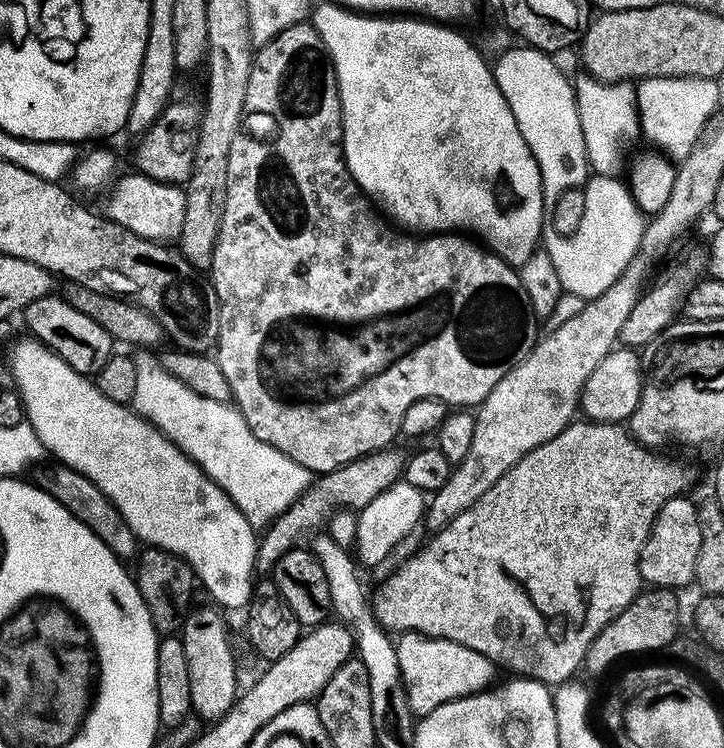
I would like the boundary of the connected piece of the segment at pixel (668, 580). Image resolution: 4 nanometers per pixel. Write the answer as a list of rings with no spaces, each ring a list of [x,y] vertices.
[[[677,498],[668,500],[658,510],[654,526],[642,546],[640,555],[640,578],[652,588],[681,590],[691,585],[696,578],[698,546],[702,546],[702,530],[696,513],[698,504],[694,499]]]

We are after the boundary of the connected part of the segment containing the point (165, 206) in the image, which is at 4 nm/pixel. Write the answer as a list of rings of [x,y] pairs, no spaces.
[[[139,172],[122,176],[107,193],[109,194],[107,219],[147,240],[166,242],[171,240],[170,238],[179,239],[186,212],[184,188],[177,184],[158,183]]]

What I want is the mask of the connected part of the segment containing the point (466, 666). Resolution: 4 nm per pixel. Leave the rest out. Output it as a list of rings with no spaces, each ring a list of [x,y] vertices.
[[[405,632],[395,641],[395,645],[410,710],[417,718],[428,716],[438,710],[438,706],[451,700],[475,696],[493,683],[492,661],[478,654],[478,650],[470,650],[458,642],[440,640],[436,636],[423,636],[420,632]]]

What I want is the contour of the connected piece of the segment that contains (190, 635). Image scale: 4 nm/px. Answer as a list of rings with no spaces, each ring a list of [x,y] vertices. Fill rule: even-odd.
[[[214,606],[193,607],[184,617],[180,637],[189,667],[190,698],[193,713],[203,721],[215,722],[233,707],[238,691],[236,686],[236,660],[228,640],[223,613]]]

